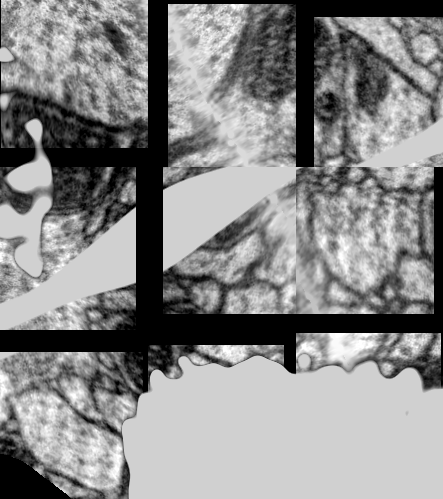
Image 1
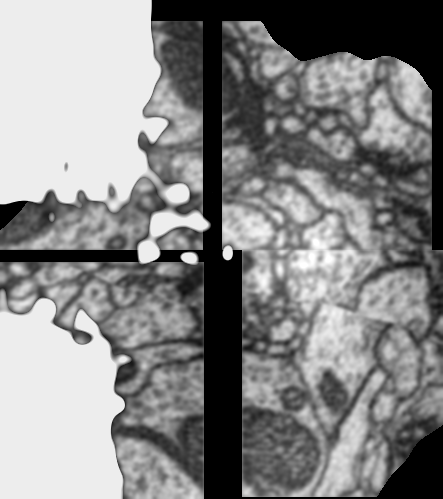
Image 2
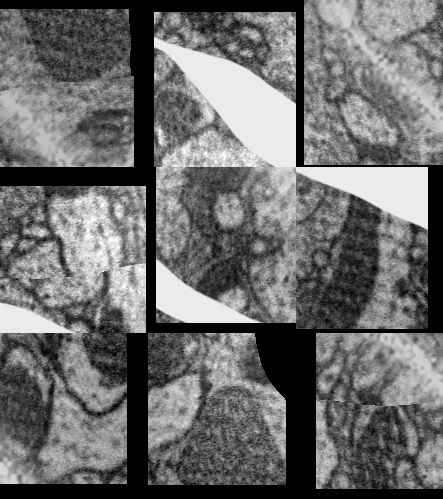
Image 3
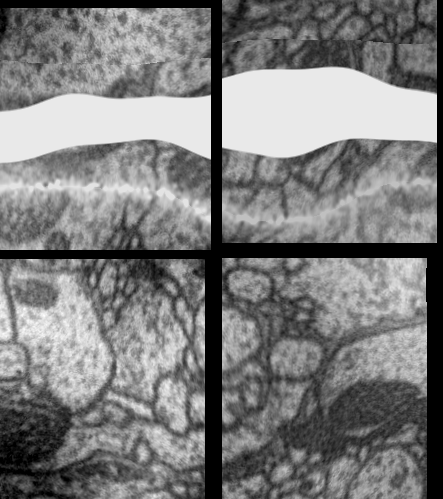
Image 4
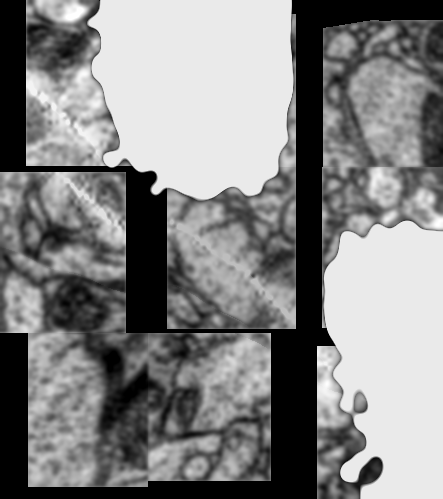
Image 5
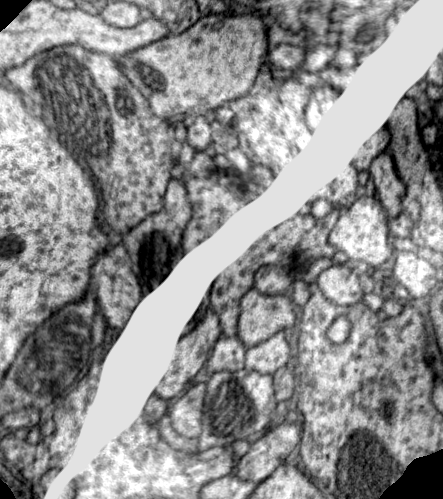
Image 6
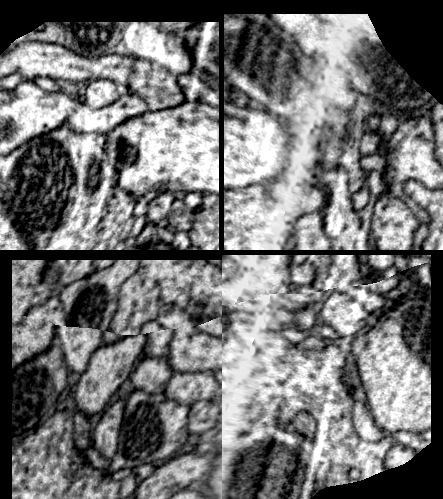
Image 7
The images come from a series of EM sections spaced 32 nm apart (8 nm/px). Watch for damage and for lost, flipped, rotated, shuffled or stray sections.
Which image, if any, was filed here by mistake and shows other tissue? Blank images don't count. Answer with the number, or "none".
3

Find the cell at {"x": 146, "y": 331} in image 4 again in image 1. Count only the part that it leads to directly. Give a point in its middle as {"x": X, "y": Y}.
{"x": 358, "y": 231}

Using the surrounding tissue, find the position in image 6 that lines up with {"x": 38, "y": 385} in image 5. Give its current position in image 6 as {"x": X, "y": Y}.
{"x": 45, "y": 214}

